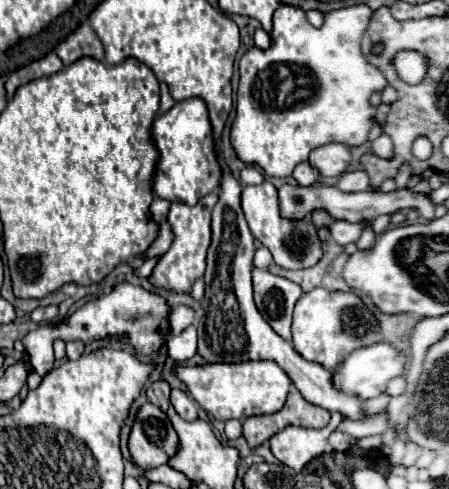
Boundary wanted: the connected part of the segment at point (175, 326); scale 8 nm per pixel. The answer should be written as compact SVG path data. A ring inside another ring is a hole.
M173 306L171 316L167 316L167 324L171 324L171 334L181 334L193 322L193 310L187 306Z

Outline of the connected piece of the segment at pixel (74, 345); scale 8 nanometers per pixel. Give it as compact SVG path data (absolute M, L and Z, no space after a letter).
M81 340L67 342L67 358L69 360L77 360L83 352L85 352L85 342L81 342Z

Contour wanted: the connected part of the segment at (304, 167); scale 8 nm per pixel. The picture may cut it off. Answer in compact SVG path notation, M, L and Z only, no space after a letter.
M297 164L295 172L291 176L297 180L297 184L303 184L303 186L315 184L319 180L319 172L315 168L311 168L309 164Z

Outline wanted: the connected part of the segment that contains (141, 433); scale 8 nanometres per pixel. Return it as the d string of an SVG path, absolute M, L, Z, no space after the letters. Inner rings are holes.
M145 402L137 410L127 446L139 468L159 468L177 452L177 434L169 418L157 406Z

